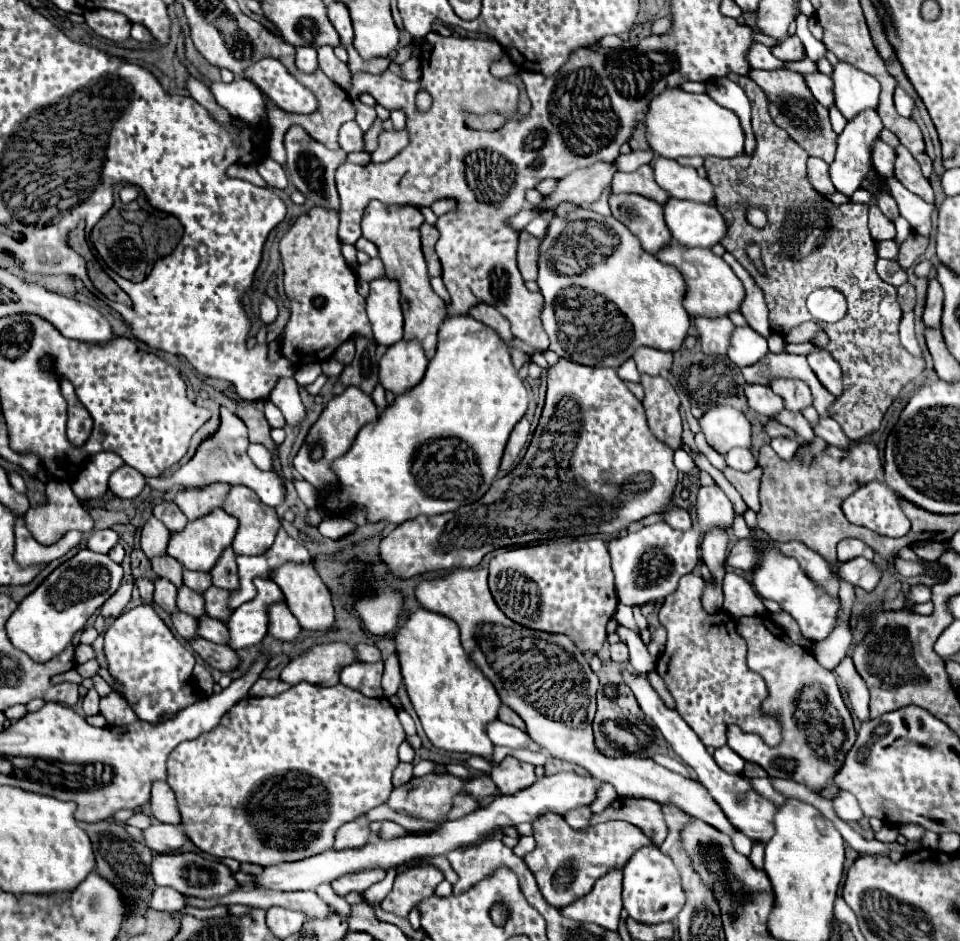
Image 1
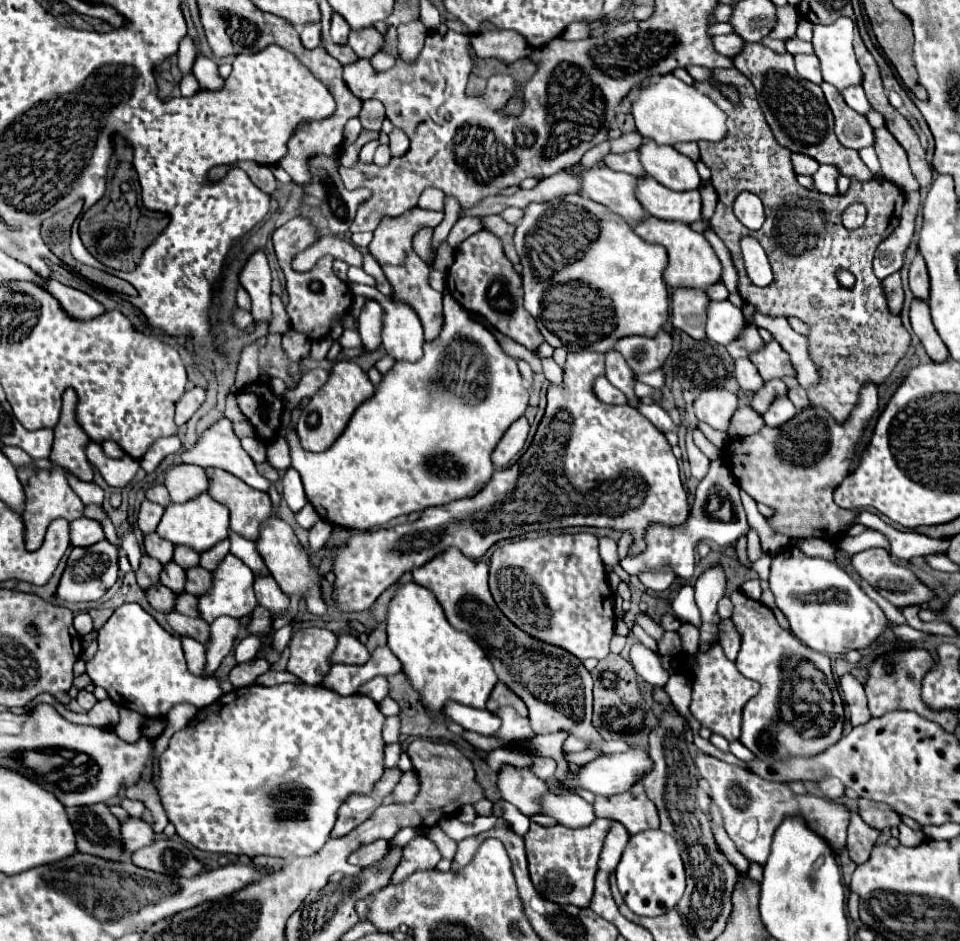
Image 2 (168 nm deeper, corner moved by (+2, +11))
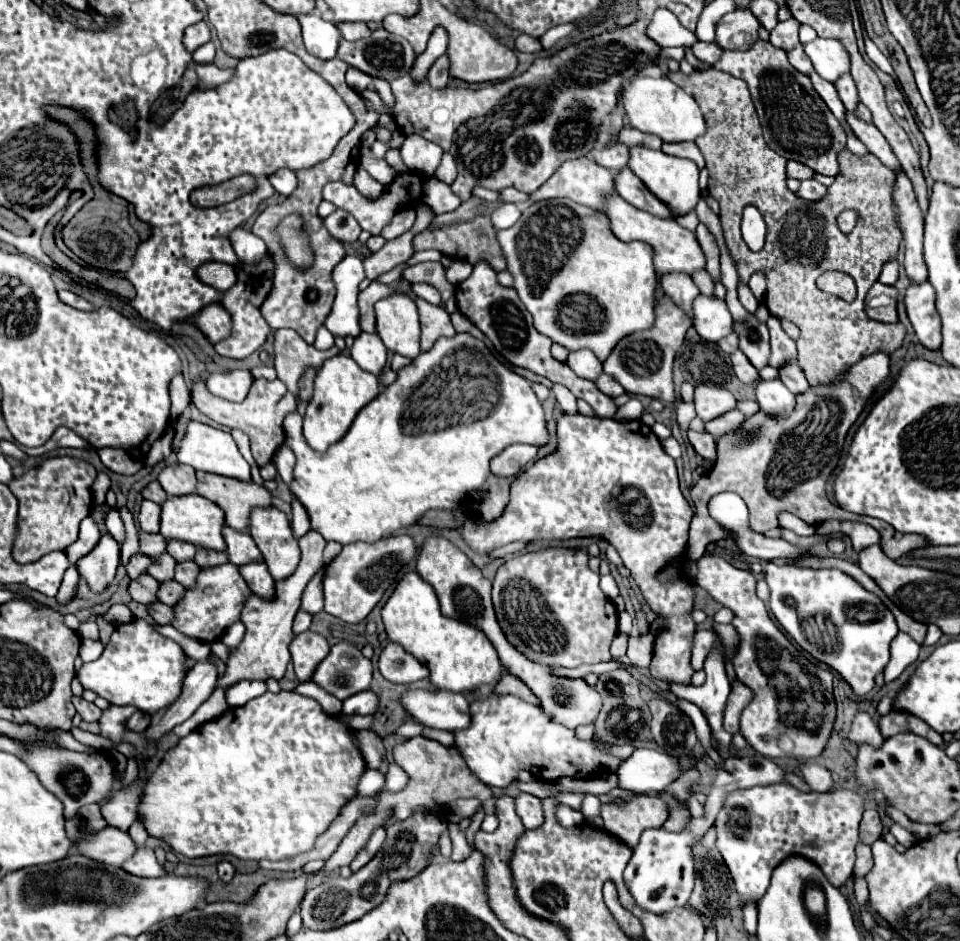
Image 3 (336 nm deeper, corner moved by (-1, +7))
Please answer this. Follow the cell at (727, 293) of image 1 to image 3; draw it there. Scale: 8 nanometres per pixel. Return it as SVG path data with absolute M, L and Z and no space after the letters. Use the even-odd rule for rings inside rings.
M610 195L610 199L606 201L606 205L600 211L608 217L610 231L614 231L614 235L620 241L626 241L626 243L644 241L644 243L648 243L654 249L654 267L656 267L658 275L672 273L672 271L682 271L682 273L692 275L694 271L706 267L704 253L702 253L694 233L684 229L684 227L680 227L676 223L676 219L658 219L658 217L646 213L646 211L640 211L640 209L632 207L630 203L626 203L618 195L614 195L614 197Z

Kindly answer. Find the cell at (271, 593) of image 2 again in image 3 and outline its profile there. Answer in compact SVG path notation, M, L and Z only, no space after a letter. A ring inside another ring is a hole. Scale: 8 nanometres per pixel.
M254 561L254 563L242 565L238 569L240 569L240 575L244 577L244 581L250 585L252 593L256 593L262 599L274 597L274 579L270 577L270 573L262 561Z

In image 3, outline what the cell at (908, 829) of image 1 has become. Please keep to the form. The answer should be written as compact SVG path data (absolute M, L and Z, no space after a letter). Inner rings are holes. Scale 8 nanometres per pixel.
M874 809L864 811L862 823L860 823L860 841L866 845L872 845L876 839L880 839L880 835L882 835L882 823L880 823L878 811Z

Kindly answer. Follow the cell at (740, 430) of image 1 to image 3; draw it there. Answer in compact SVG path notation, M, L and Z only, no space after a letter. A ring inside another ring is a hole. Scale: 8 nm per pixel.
M698 385L694 393L694 403L696 403L696 413L702 421L720 417L722 413L736 407L734 395L716 385Z

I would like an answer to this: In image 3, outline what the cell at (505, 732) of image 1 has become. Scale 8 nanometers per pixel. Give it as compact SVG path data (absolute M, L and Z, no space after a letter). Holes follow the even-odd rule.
M406 689L400 695L400 705L406 713L428 727L456 731L470 725L468 699L462 693L440 689Z

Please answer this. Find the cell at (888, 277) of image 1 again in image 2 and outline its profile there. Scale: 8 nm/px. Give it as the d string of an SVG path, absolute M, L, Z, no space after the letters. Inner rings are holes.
M919 191L907 193L901 217L899 217L899 225L895 227L895 231L887 239L883 239L879 243L877 253L875 253L873 269L875 269L875 275L879 279L885 279L891 273L901 269L905 249L907 249L907 245L909 245L909 241L913 237L917 209L919 209Z

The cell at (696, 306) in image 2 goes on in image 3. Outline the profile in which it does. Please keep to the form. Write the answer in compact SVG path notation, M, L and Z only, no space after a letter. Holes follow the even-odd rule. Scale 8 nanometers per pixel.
M666 273L666 275L660 277L660 285L662 285L664 293L670 295L678 307L686 309L686 313L692 313L692 301L694 301L694 297L700 295L700 291L694 285L690 275L686 275L686 273Z

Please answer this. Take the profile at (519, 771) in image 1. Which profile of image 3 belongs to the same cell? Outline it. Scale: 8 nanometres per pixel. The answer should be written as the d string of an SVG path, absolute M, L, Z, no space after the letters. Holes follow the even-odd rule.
M520 793L516 797L516 813L526 829L538 829L544 823L542 801L530 793Z

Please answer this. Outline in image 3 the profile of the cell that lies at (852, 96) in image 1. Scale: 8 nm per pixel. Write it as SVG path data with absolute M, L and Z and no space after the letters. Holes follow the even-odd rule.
M818 37L812 43L806 43L804 51L806 51L808 59L812 61L816 73L822 75L830 83L834 83L842 73L850 71L848 53L846 53L846 49L842 49L840 41Z

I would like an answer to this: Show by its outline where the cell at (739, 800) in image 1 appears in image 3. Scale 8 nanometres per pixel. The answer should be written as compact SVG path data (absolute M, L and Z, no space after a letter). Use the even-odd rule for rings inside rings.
M784 781L784 783L754 787L748 791L730 793L714 823L716 847L730 871L730 877L736 885L742 905L752 901L758 903L770 885L770 875L774 867L778 867L784 859L792 855L800 855L816 863L834 887L842 887L852 877L854 859L856 859L854 847L858 843L858 825L862 813L864 813L864 797L850 789L830 789L826 793L816 793L816 791L802 793Z

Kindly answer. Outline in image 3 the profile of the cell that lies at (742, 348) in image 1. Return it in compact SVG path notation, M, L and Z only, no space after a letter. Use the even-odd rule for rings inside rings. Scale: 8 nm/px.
M698 295L694 299L694 329L706 341L720 341L726 333L732 333L732 315L726 301L716 297Z

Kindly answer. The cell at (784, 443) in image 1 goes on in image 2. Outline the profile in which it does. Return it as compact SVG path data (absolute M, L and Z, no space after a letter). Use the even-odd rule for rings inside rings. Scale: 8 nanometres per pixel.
M777 397L777 399L773 401L773 405L769 407L769 411L763 415L763 419L765 419L765 425L767 425L767 427L777 429L777 427L781 427L783 423L791 421L795 415L797 415L795 405L791 405L791 401L789 401L787 397Z

